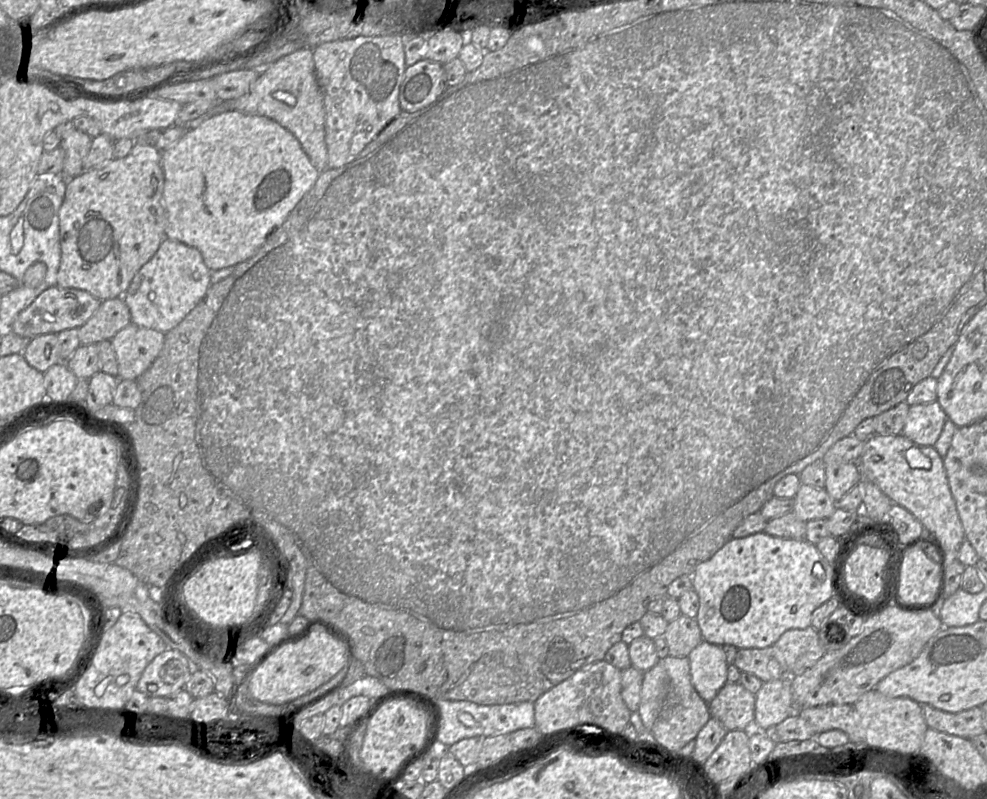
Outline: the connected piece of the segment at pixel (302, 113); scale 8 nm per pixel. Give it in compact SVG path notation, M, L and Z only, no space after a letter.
M303 47L291 54L288 54L273 64L271 64L268 68L263 68L260 77L257 79L257 81L253 84L250 91L235 99L235 100L224 100L224 101L231 101L231 110L238 110L242 111L248 114L254 114L254 115L261 115L265 116L267 118L270 118L277 123L279 123L281 126L285 127L287 130L289 130L300 142L302 148L304 149L305 153L307 154L308 158L310 159L313 166L315 166L319 171L323 171L327 168L327 146L325 142L325 108L324 108L324 99L322 90L318 84L318 81L316 79L316 72L315 72L315 63L313 58L313 50L314 48L310 47Z

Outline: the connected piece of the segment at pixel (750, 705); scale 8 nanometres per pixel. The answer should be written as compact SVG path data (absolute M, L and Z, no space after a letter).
M729 683L708 704L710 718L716 718L727 731L753 728L755 695L740 683Z

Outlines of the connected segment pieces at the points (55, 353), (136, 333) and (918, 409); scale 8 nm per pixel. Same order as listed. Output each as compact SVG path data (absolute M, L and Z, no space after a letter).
M56 333L38 335L32 338L22 352L30 366L45 373L60 361L59 341Z
M129 324L110 341L115 351L119 380L136 381L155 361L165 334Z
M937 401L911 405L901 434L918 445L934 446L947 419Z

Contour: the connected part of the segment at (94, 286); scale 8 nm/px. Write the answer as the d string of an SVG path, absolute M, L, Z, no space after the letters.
M134 141L130 153L124 158L113 158L90 170L84 170L73 179L67 179L67 186L63 203L59 209L59 239L61 247L61 261L57 274L57 285L62 288L75 288L88 292L100 301L121 298L128 289L135 274L157 252L160 244L166 238L167 214L163 200L164 173L161 161L161 151L154 146Z

